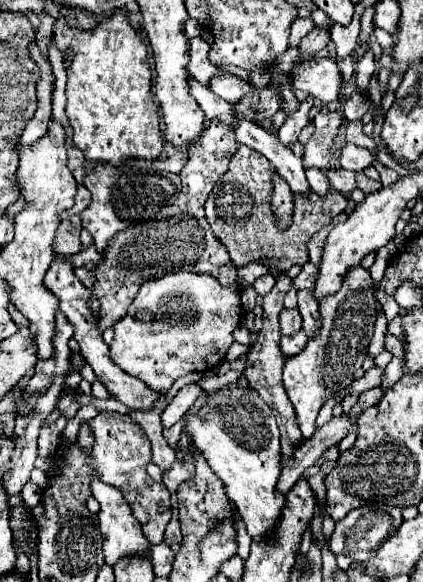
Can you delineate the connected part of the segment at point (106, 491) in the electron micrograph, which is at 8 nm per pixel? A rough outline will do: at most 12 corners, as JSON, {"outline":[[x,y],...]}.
{"outline":[[92,474],[106,564],[150,542],[120,490]]}

